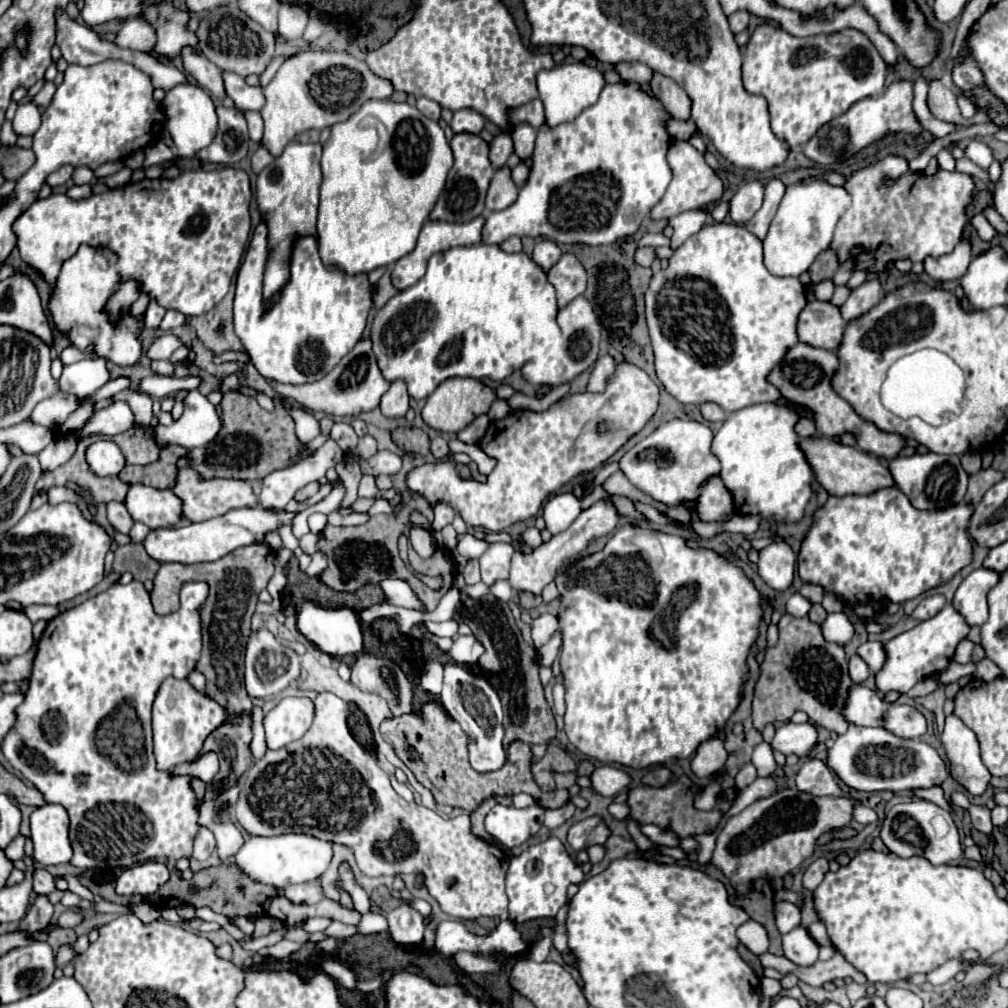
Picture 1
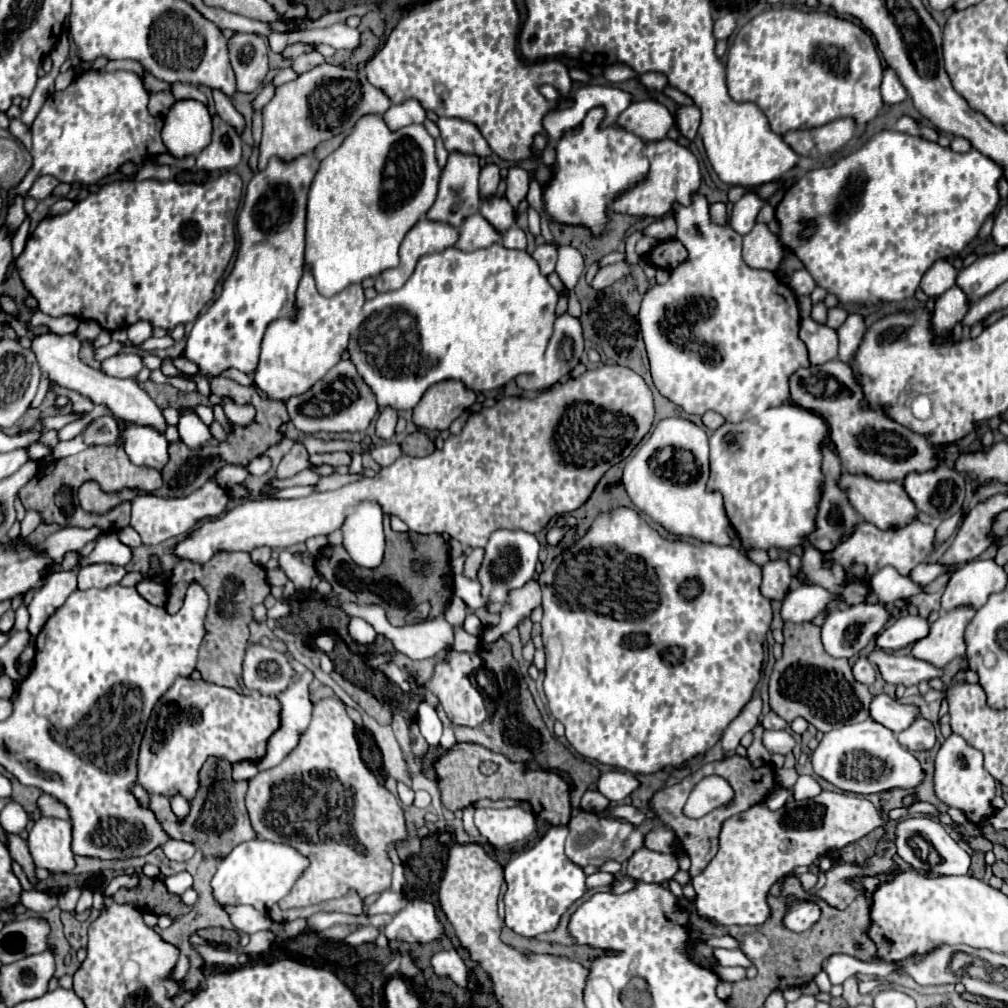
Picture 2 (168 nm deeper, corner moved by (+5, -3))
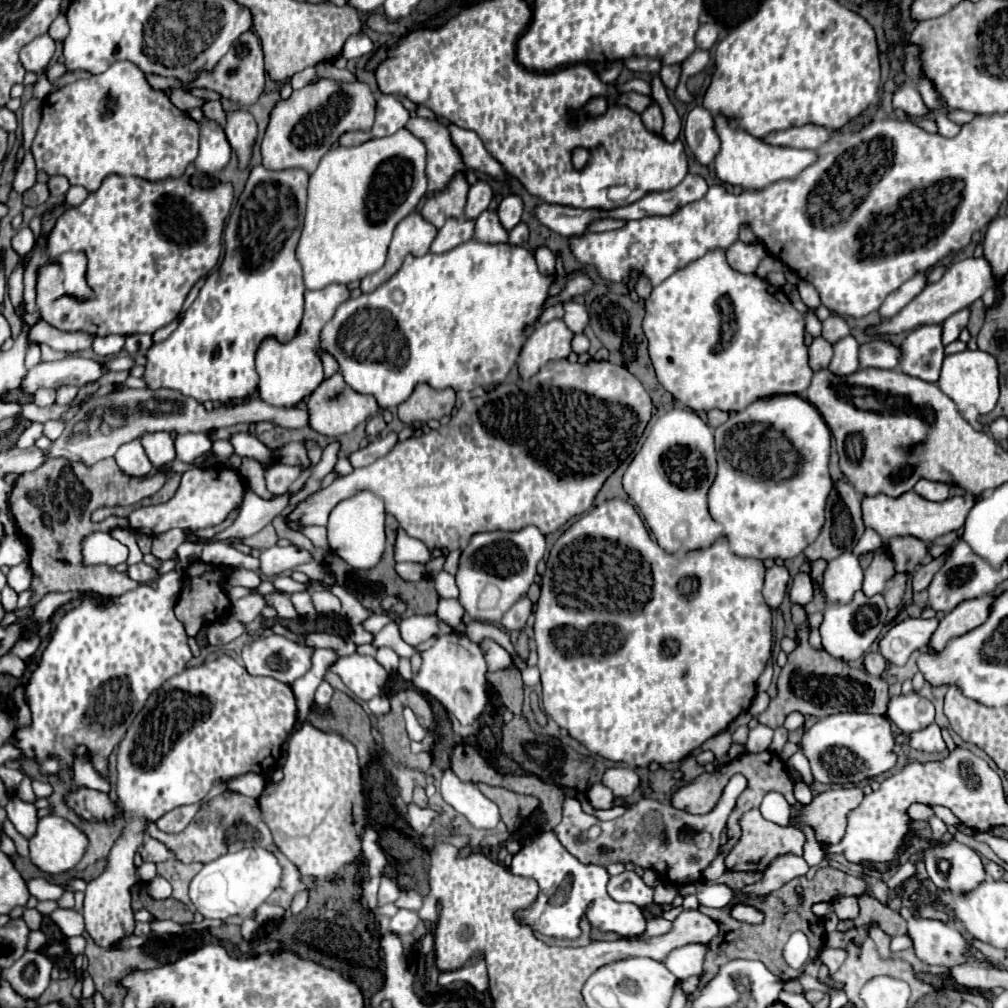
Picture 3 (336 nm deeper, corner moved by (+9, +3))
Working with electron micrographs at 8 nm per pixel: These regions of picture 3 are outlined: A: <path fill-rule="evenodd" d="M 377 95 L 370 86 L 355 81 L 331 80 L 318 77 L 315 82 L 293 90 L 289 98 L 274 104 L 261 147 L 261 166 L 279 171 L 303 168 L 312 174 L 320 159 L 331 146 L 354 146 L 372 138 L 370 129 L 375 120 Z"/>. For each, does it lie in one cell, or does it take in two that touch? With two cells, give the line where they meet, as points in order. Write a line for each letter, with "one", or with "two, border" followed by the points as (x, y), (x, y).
A: two, border (369, 131), (362, 129), (348, 130), (338, 137), (336, 143)

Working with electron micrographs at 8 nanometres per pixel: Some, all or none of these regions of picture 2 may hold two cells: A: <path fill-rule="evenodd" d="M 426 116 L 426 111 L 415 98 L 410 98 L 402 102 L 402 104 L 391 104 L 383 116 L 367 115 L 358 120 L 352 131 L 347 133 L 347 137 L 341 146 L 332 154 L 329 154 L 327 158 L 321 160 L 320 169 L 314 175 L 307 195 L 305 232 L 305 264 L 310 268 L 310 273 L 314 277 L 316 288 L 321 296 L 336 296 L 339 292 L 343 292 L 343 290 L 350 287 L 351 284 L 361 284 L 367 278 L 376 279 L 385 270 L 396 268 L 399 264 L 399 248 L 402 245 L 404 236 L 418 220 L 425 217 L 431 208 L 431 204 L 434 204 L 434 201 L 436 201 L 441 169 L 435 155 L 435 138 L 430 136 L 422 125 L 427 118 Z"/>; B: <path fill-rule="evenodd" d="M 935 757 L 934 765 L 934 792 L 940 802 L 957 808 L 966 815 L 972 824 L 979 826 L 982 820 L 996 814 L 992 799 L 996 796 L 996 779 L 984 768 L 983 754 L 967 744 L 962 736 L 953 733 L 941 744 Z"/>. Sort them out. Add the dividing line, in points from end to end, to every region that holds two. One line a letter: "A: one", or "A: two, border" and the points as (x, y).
A: two, border (382, 116), (382, 121), (392, 131), (412, 123), (419, 123), (421, 125)
B: one

